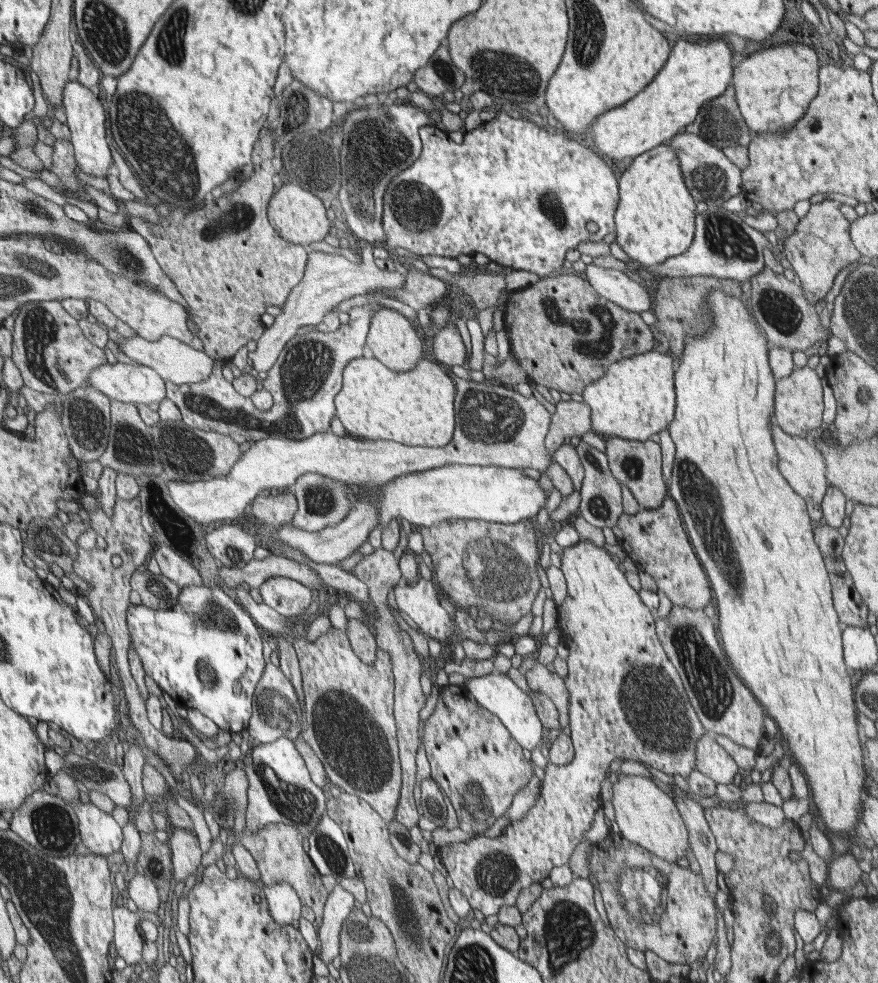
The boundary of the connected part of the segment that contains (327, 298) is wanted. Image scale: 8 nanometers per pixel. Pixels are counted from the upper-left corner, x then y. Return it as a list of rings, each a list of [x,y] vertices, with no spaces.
[[[312,251],[311,260],[307,262],[307,270],[300,284],[288,295],[288,300],[281,307],[282,313],[274,316],[275,321],[267,328],[264,335],[258,339],[254,353],[248,352],[249,362],[256,372],[268,371],[276,363],[286,344],[299,335],[302,327],[320,325],[324,315],[340,304],[340,300],[353,297],[356,294],[376,290],[399,289],[406,280],[398,271],[378,270],[376,266],[362,262],[359,259],[351,262],[346,257],[338,258],[322,251]]]

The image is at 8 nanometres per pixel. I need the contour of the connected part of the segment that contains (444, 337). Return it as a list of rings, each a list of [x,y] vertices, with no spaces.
[[[447,326],[434,333],[429,342],[431,357],[445,366],[463,366],[466,346],[457,326]]]

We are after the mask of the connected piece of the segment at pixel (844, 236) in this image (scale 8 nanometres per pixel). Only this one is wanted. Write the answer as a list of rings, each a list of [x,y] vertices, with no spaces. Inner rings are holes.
[[[833,199],[811,204],[808,213],[799,219],[795,231],[785,238],[783,253],[790,261],[807,299],[814,305],[821,306],[822,299],[830,292],[840,270],[860,260],[861,252],[854,246],[850,236],[851,223],[840,210],[842,205]]]

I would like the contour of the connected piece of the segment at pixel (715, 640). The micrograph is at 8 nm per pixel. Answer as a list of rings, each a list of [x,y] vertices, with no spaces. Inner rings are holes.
[[[674,605],[666,618],[656,616],[656,632],[670,662],[676,665],[682,677],[691,707],[709,734],[726,736],[740,746],[759,752],[764,736],[764,710],[755,693],[732,668],[712,618],[708,618],[702,609]]]

